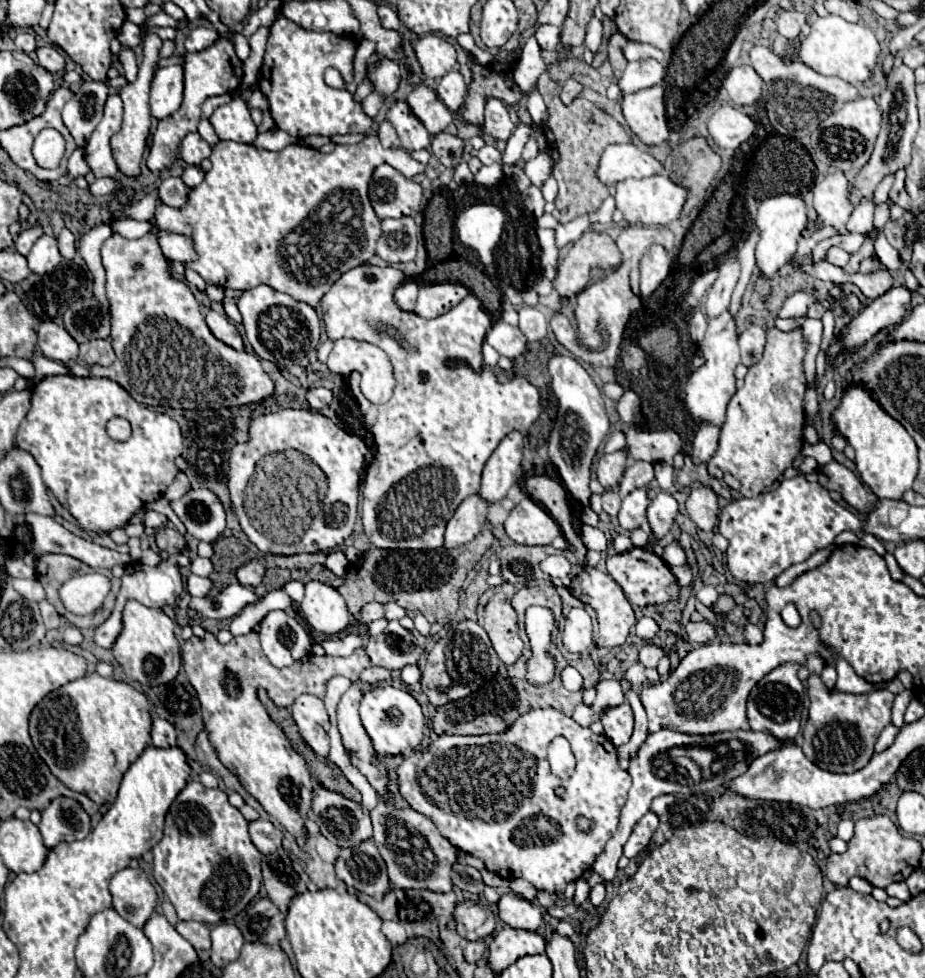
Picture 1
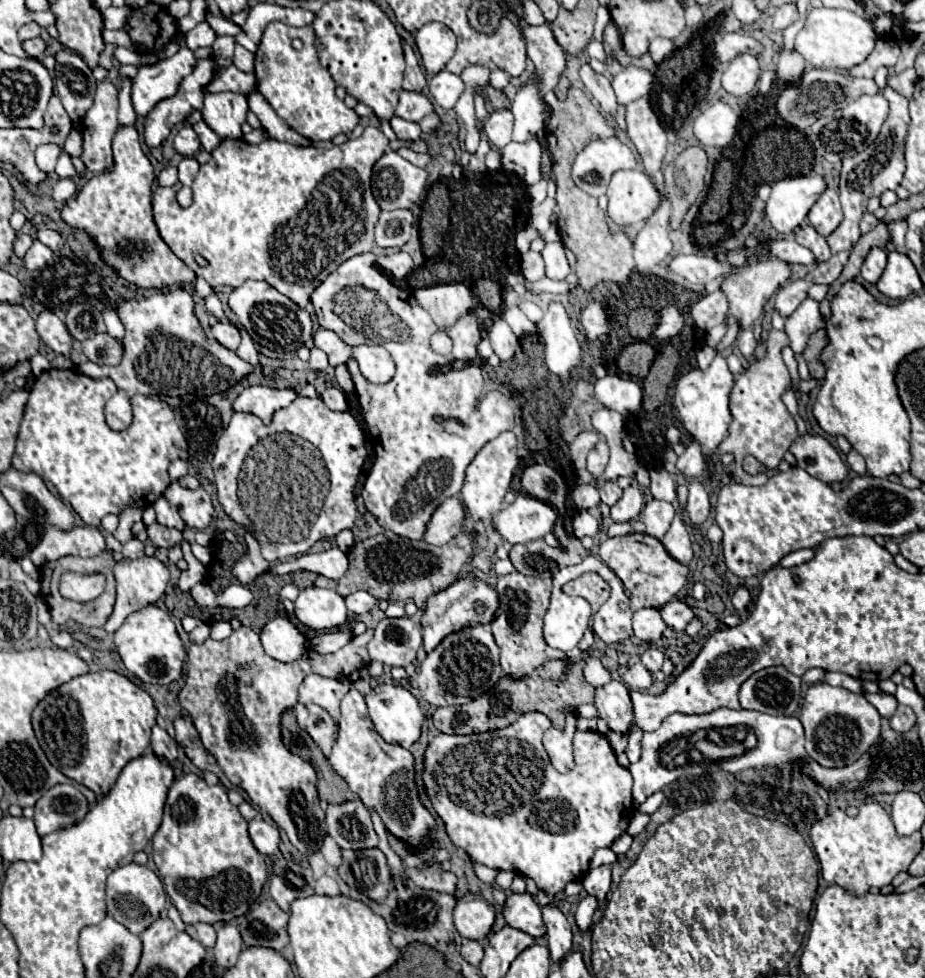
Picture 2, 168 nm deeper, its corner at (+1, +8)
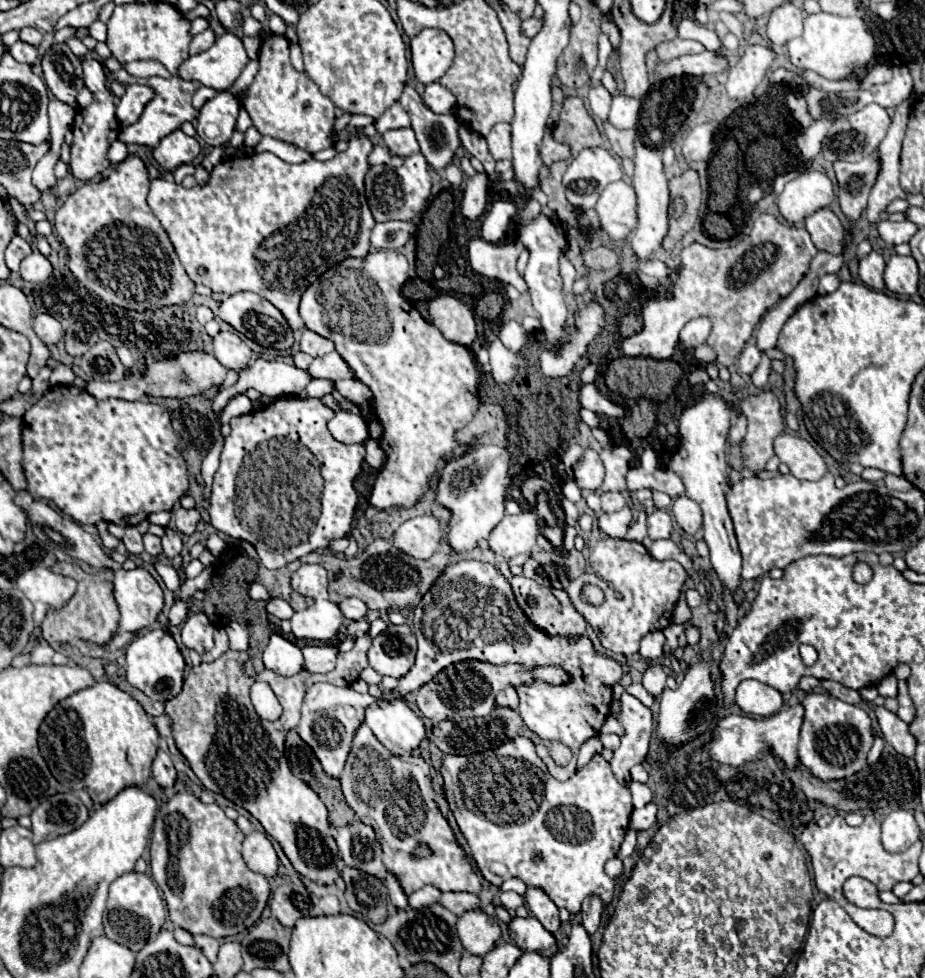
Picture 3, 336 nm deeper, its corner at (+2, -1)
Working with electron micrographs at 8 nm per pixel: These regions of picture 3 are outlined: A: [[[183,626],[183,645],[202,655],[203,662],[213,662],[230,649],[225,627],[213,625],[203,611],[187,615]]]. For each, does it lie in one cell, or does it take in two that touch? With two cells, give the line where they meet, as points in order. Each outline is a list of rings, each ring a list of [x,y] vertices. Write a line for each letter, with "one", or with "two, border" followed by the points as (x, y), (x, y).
A: two, border (216, 627), (212, 633), (212, 646), (202, 655)

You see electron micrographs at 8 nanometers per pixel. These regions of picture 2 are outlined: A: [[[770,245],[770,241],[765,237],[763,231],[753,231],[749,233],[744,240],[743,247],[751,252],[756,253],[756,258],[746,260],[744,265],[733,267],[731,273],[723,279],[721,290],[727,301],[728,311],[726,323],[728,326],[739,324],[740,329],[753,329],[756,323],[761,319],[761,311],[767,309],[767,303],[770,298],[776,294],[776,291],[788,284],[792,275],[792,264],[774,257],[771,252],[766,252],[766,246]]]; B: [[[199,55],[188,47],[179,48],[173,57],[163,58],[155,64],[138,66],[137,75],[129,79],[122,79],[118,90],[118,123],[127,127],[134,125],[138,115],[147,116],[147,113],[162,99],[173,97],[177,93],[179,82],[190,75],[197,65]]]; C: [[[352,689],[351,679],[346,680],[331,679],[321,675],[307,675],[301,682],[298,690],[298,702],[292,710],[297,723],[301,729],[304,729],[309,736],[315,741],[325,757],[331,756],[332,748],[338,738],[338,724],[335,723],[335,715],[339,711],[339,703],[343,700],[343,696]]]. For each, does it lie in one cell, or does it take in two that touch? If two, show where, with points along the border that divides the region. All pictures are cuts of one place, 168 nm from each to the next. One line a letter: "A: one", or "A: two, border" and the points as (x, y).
A: one
B: two, border (132, 78), (129, 93), (132, 108), (137, 115)
C: one

